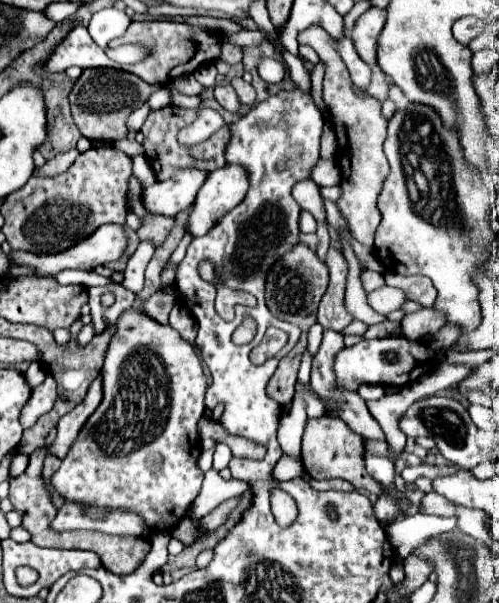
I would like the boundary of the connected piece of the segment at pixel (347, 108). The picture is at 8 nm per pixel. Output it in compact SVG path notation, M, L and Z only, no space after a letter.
M307 27L307 31L301 31L297 35L297 41L301 45L311 45L321 61L325 61L325 79L323 79L323 99L325 105L335 119L335 123L343 123L347 129L347 153L341 153L337 157L337 163L343 171L341 189L343 195L337 203L341 215L345 217L353 237L360 243L374 247L375 233L381 222L381 213L377 209L377 195L381 193L383 181L389 173L389 163L383 155L383 139L387 135L387 121L381 117L381 103L373 97L361 99L351 89L351 77L347 75L347 65L343 59L339 59L339 53L335 51L337 41L333 41L321 27Z

